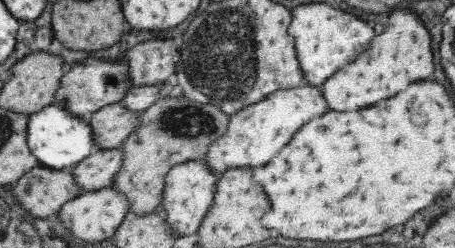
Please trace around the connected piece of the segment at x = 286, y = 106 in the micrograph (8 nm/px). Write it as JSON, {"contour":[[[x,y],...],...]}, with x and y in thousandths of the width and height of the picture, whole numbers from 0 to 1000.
{"contour":[[[664,343],[648,359],[604,367],[578,407],[510,460],[501,480],[495,544],[464,573],[446,649],[462,698],[479,714],[503,685],[556,681],[582,665],[604,633],[609,609],[618,609],[622,585],[635,577],[648,528],[657,528],[688,472],[710,464],[710,448],[719,448],[719,423],[705,391],[705,367],[692,351]]]}

